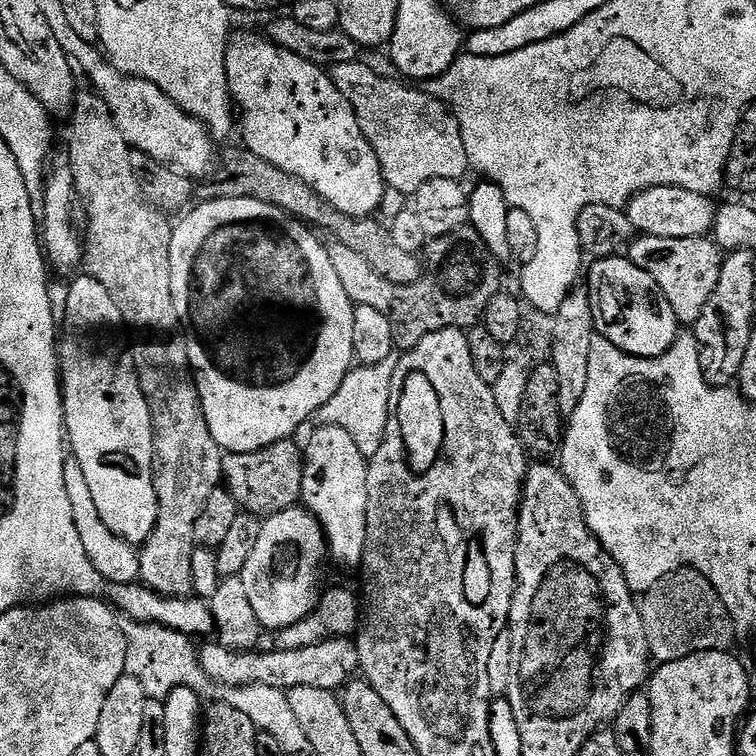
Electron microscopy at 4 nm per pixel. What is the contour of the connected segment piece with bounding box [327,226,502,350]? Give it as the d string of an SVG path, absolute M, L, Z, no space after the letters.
M470 226L456 229L450 237L452 252L444 248L440 256L448 260L452 256L452 284L444 280L435 284L431 278L425 278L413 284L395 284L386 282L382 274L378 274L354 250L335 242L327 245L330 262L334 265L338 279L342 281L342 290L352 299L353 305L374 306L390 322L390 334L394 334L396 348L407 350L418 346L426 334L434 334L438 330L458 328L467 330L481 323L481 316L493 295L501 291L501 261L490 254L486 242Z

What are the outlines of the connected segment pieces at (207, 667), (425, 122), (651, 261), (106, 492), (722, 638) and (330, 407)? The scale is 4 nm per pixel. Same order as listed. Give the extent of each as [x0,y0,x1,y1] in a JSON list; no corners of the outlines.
[[198,636,360,692],[330,62,470,194],[626,235,724,326],[58,274,158,545],[639,566,738,664],[315,355,397,458]]

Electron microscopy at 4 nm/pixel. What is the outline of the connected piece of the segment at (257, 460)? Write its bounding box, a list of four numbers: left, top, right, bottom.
[223,439,304,518]

